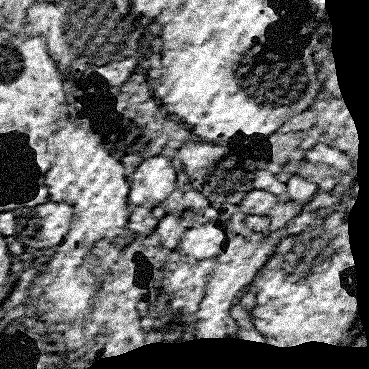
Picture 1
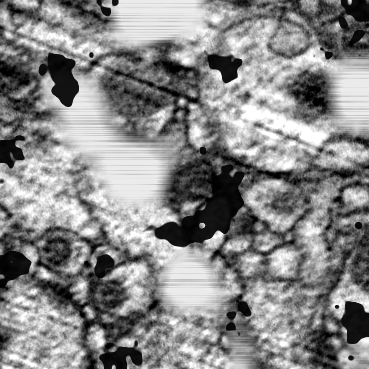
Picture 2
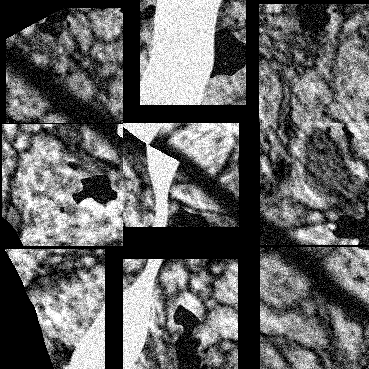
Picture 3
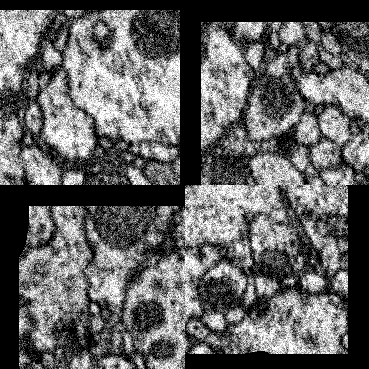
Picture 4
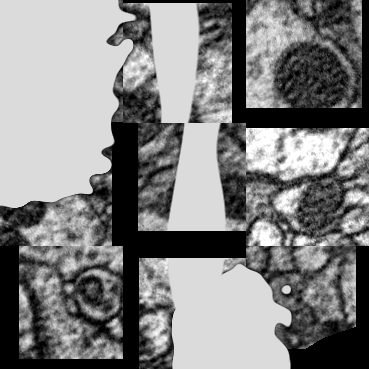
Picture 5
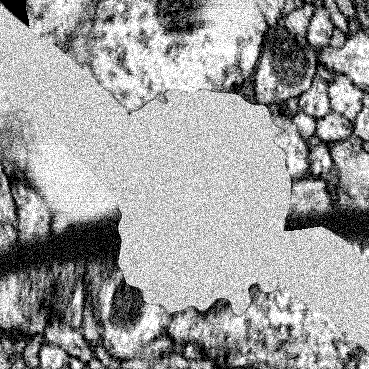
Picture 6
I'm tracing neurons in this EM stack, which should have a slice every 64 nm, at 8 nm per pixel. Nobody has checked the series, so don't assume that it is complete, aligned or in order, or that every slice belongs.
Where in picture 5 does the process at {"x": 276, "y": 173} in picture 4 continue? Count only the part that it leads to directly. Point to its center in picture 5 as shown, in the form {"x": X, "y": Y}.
{"x": 264, "y": 245}

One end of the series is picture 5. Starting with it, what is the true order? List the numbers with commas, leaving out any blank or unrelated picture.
5, 1, 6, 4, 2, 3

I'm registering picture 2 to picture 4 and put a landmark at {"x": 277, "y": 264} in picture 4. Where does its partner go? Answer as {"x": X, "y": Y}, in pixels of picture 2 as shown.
{"x": 104, "y": 297}

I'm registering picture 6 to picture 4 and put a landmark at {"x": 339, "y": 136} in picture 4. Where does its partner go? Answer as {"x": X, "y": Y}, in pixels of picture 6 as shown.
{"x": 347, "y": 106}

